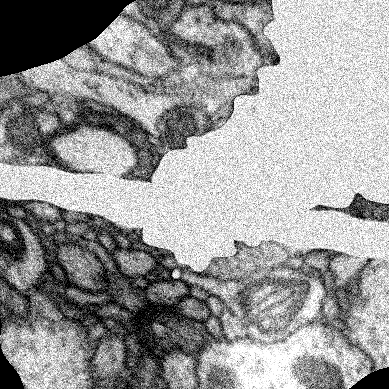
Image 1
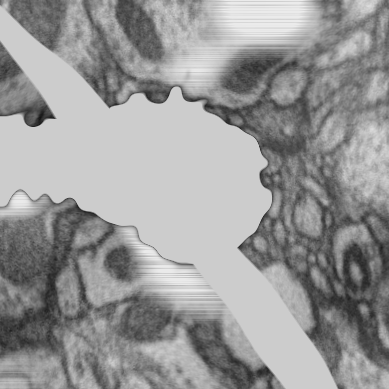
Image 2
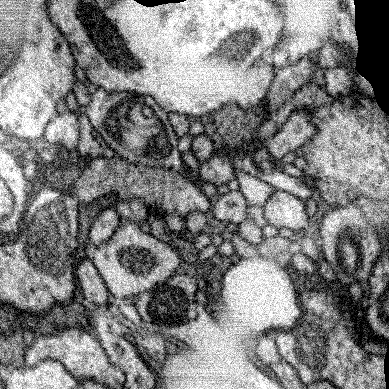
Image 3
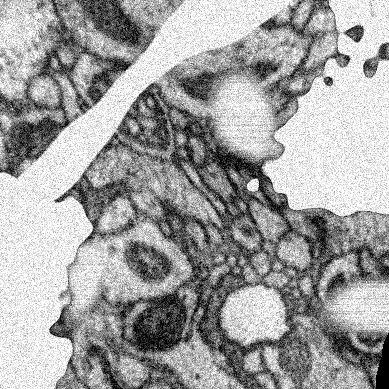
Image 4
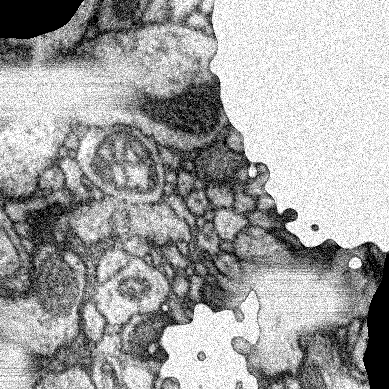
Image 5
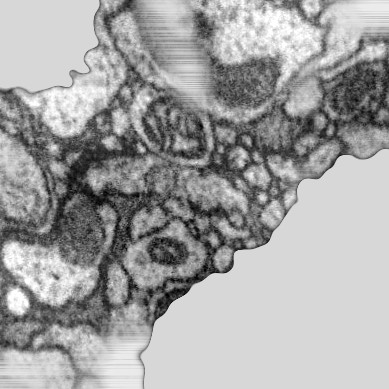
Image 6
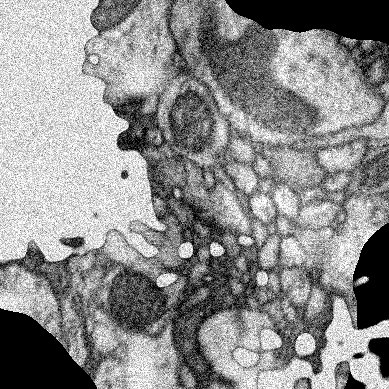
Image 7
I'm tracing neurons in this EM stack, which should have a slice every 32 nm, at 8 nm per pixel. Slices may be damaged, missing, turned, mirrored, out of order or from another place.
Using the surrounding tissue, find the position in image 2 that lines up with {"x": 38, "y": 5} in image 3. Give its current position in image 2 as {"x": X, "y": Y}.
{"x": 80, "y": 2}

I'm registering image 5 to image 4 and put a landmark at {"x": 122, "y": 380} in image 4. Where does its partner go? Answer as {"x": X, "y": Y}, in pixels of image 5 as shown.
{"x": 129, "y": 388}

